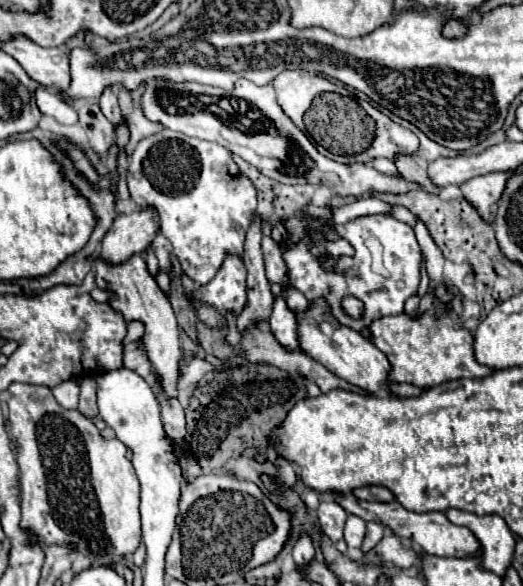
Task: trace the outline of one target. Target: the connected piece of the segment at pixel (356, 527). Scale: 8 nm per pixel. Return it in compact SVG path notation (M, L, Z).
M354 516L348 517L343 530L343 538L351 550L359 548L366 535L366 522Z

